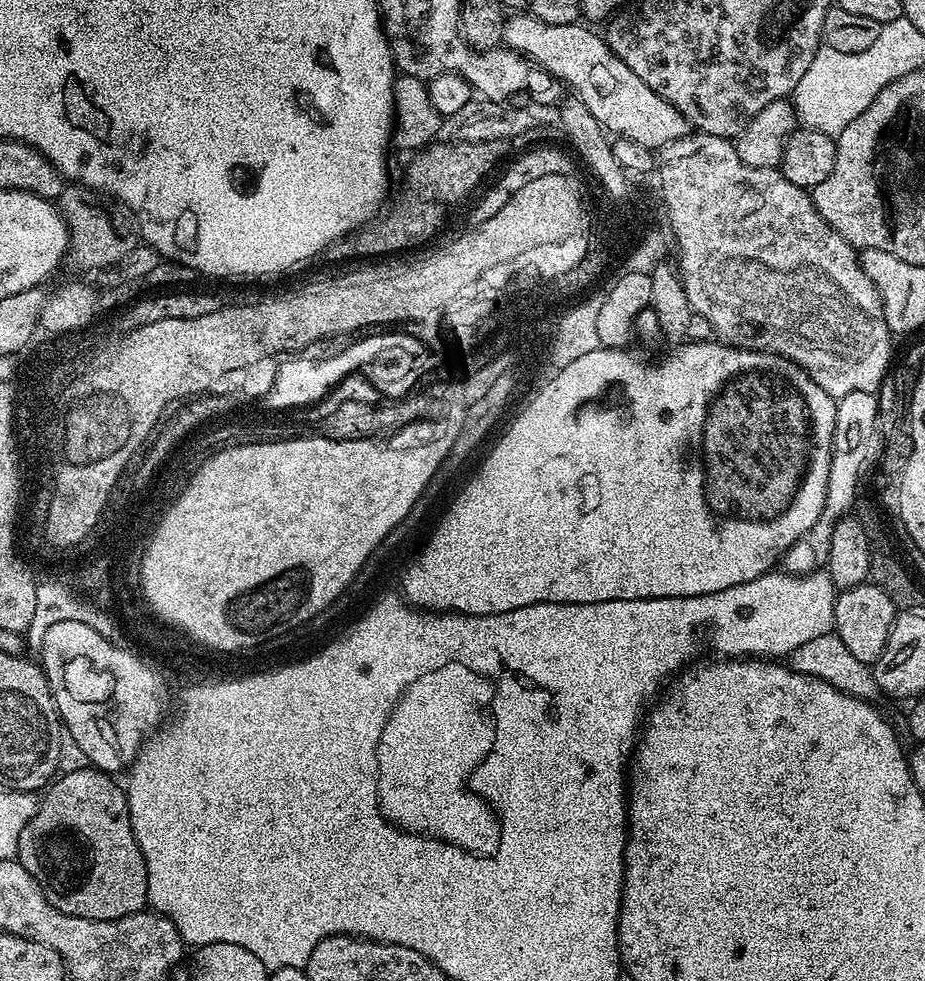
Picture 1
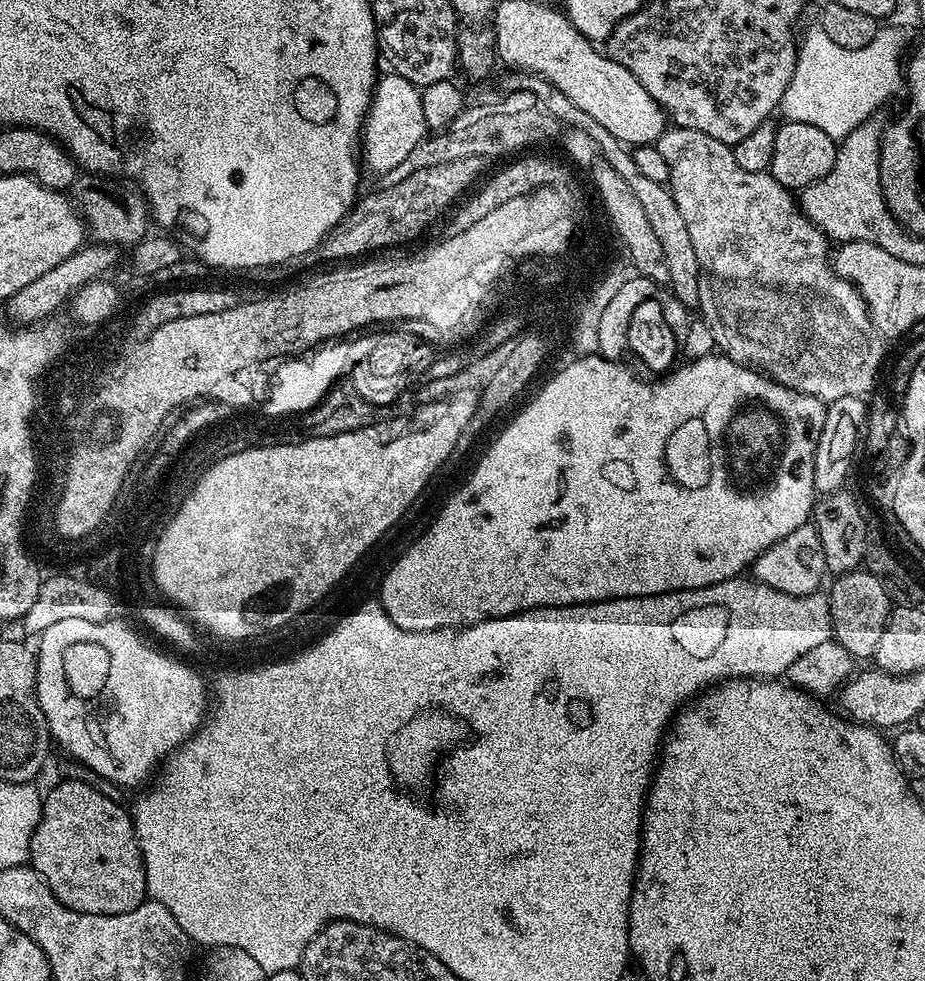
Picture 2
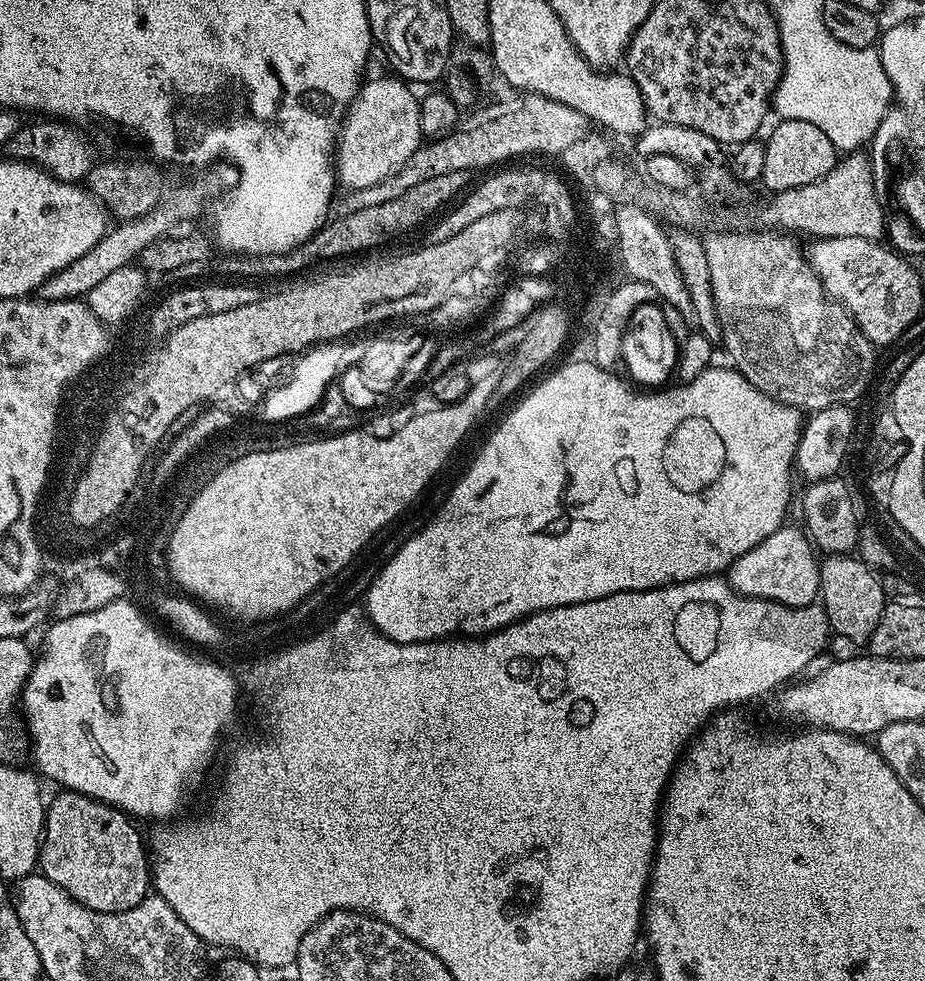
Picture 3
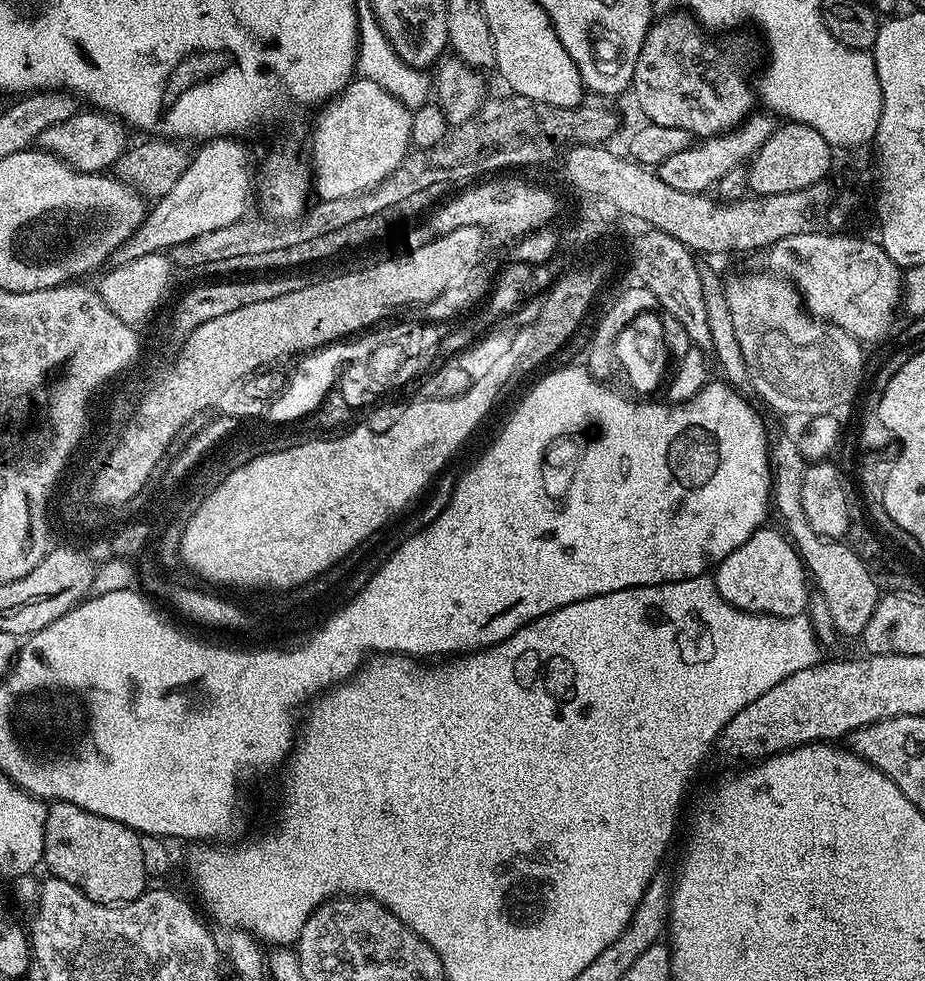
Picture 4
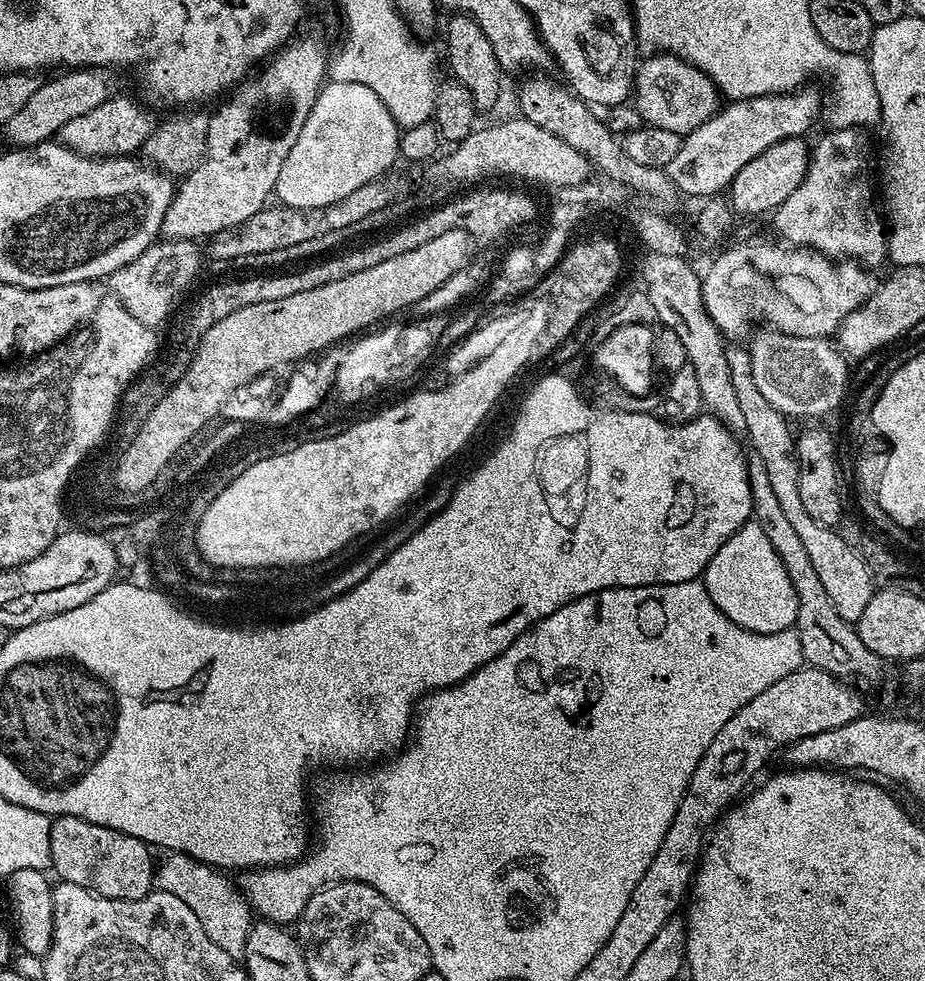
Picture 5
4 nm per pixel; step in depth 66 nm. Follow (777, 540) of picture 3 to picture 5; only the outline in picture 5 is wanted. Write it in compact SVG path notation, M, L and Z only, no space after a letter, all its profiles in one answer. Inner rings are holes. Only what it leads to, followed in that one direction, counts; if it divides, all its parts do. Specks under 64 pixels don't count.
M749 519L718 548L704 568L702 582L711 601L732 622L752 633L780 633L797 620L798 596L782 560L756 520Z

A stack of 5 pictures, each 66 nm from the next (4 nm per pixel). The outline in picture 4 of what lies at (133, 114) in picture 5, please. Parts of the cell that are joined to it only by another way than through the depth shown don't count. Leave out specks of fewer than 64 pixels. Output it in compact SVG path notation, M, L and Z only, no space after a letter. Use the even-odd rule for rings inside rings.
M77 110L66 122L58 122L55 126L46 126L38 141L43 151L54 154L59 160L65 160L74 170L79 172L99 172L111 169L116 159L129 147L129 129L123 120L99 110Z

